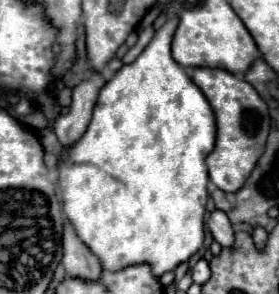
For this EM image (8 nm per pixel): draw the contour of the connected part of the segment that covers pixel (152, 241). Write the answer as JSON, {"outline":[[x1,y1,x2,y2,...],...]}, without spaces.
{"outline":[[170,17,154,35,154,39,148,43,148,47,138,55,138,59,130,65,124,65,102,89,94,107,94,115,92,121,86,129,86,133,72,145,72,147,62,147,60,143,56,143,56,139,52,137,52,131,42,131,42,135,50,133,52,143,48,143,48,151,52,151,60,163,58,163,58,193,62,197,62,205,64,205,64,215,70,221,70,225,74,227,78,239,92,251,96,253,96,257,102,263,102,269,106,271,120,271,124,267,130,265,138,265,138,263,148,263,152,267,152,273,156,277,164,275,166,271,176,269,180,263,188,261,204,243,204,211,206,211,206,199,208,199,208,171,206,171,206,155,212,151,214,141,216,141,216,123,214,123,214,113,208,105,208,101,204,99,202,91,192,83,192,79,186,75,186,71,172,59,170,53,170,43,172,43,172,35,176,31,176,17]]}

